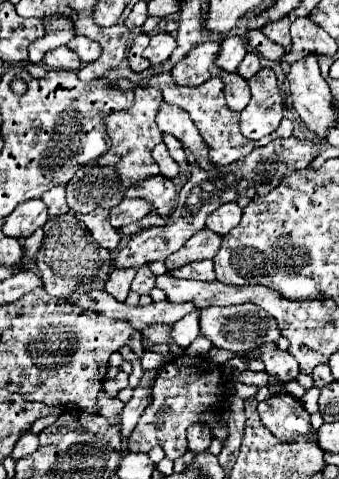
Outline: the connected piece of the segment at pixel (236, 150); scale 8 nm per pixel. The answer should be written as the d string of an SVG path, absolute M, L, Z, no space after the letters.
M155 73L155 75L151 75L151 77L139 79L139 81L117 79L117 81L113 81L113 83L115 83L115 87L117 87L119 91L135 91L137 87L155 87L155 89L159 89L159 91L163 93L163 99L165 99L167 103L179 105L181 109L185 109L185 111L191 115L191 119L193 119L193 123L195 123L196 127L199 129L201 137L203 137L205 143L209 145L209 149L211 149L209 155L211 155L211 161L213 161L215 165L229 165L229 163L233 163L233 161L237 161L237 159L249 155L255 147L267 145L269 141L279 139L279 137L291 137L291 133L293 133L293 123L291 123L289 119L281 119L281 125L277 127L275 133L271 133L271 135L267 135L267 137L263 137L263 139L259 139L259 141L245 139L239 129L240 114L231 111L227 105L225 105L223 81L221 81L219 77L213 77L213 79L205 81L205 83L199 85L199 87L179 87L179 85L173 83L173 79L171 79L169 73Z

